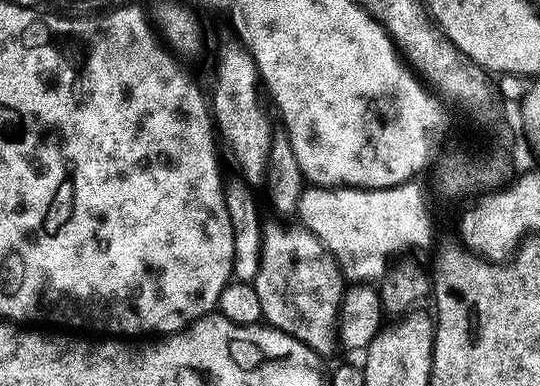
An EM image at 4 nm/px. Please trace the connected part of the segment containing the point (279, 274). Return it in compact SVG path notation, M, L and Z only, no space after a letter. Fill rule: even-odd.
M287 221L263 223L260 232L260 263L254 279L258 300L262 304L262 318L276 330L294 336L315 354L327 356L338 350L338 319L340 301L346 289L346 274L334 255L322 245L306 227L287 226Z

